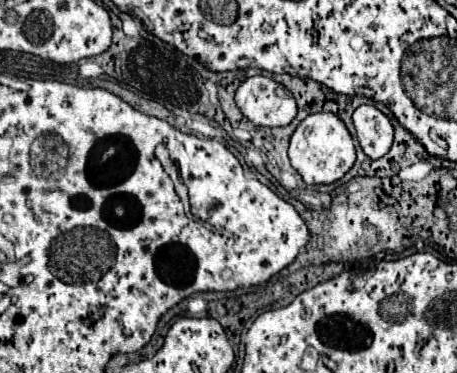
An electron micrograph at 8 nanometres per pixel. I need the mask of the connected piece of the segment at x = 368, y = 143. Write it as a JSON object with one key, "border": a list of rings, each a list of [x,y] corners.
{"border":[[[361,105],[353,113],[353,125],[357,139],[367,157],[379,159],[393,141],[393,125],[387,115],[383,115],[375,105]]]}

